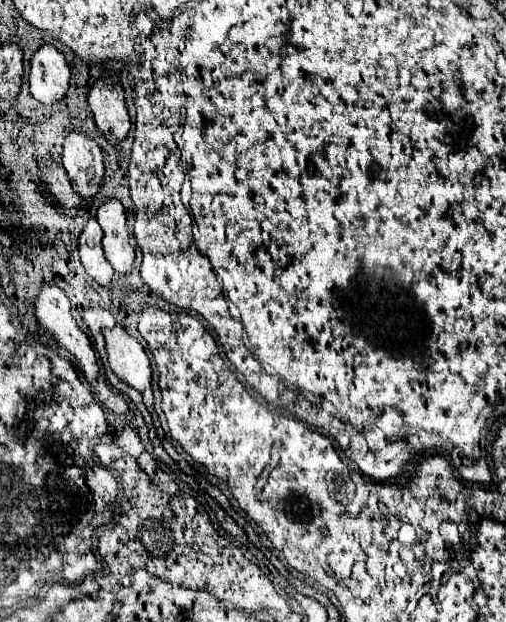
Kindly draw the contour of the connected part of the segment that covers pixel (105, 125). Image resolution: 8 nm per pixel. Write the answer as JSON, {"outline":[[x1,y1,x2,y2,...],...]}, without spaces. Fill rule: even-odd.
{"outline":[[101,77,99,81,93,83,89,91,89,105,93,109,97,129,111,145,117,145,127,137,131,123,119,81,113,83,107,81,109,77]]}

